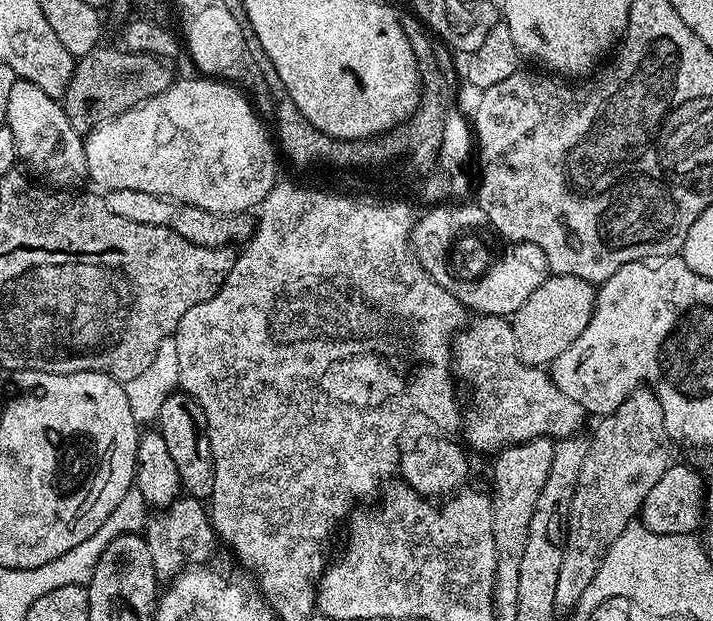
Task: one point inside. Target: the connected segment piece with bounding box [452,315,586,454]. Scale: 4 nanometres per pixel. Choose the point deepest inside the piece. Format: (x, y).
(512, 402)

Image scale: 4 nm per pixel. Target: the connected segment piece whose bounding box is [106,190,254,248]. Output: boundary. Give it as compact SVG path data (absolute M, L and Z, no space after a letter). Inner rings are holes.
M111 190L107 193L106 199L110 210L114 210L118 218L126 218L130 222L143 222L146 226L169 228L174 230L174 234L182 234L186 242L194 242L194 246L236 246L246 242L254 231L254 220L251 215L202 210L193 204L179 204L177 200L168 200L164 196L146 194L146 190Z

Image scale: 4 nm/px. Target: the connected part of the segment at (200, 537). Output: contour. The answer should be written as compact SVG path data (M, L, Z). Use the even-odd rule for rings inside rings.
M181 495L168 508L149 515L146 539L150 546L150 558L154 558L154 570L161 581L171 581L185 568L203 565L212 556L218 545L218 537L212 529L210 512L201 501L193 496Z

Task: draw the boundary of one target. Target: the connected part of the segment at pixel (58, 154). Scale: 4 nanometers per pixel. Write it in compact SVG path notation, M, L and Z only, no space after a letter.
M18 78L10 89L10 106L6 106L6 114L8 115L6 126L10 130L10 134L14 134L16 155L22 164L24 160L25 166L23 165L23 167L33 177L41 176L41 178L36 178L39 178L52 190L76 190L81 187L80 183L85 183L88 180L84 141L82 136L76 132L76 127L67 118L64 113L64 105L57 97L46 94L46 90L34 86L34 82Z

